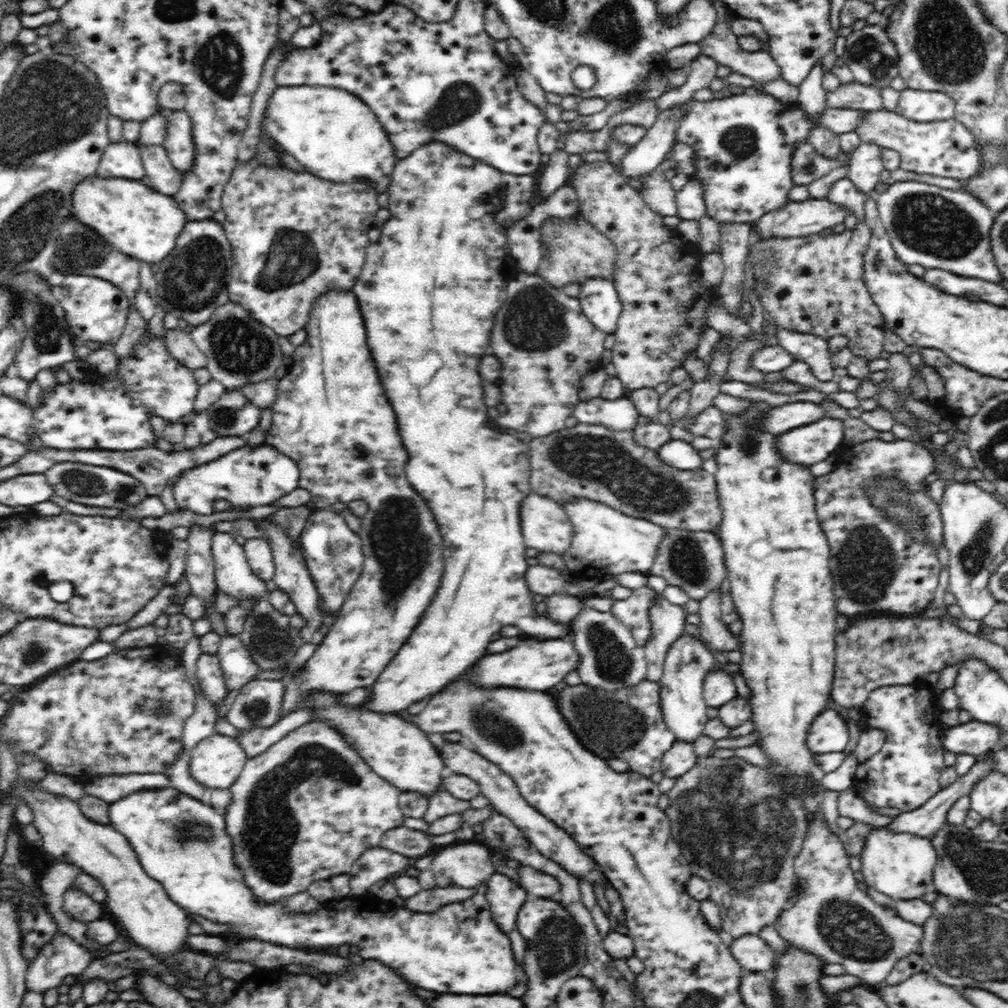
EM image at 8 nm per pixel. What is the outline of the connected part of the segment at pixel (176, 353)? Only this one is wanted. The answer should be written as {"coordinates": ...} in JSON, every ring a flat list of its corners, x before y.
{"coordinates":[[168,328,164,339,170,356,194,371,207,366,206,355,194,344,189,329]]}

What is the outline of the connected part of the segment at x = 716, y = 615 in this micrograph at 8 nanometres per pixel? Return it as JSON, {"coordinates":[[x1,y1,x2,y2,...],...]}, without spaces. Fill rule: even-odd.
{"coordinates":[[726,586,710,591,704,598,699,600,701,624,699,634,706,646,712,651,728,653,739,647,739,636,728,631,721,620,721,595]]}

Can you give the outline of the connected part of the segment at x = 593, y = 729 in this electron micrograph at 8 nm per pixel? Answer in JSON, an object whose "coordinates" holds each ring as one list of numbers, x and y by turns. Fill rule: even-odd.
{"coordinates":[[648,679,641,683,614,689,613,691,604,691,598,687,588,686,584,683,575,686,566,686,558,698,556,704,560,704,562,716,566,716,566,722,574,730,574,734,581,740,582,746,594,752,594,755,602,759,612,757,626,760,631,770,649,778,658,772,662,767,664,754,670,750,670,746,677,740,675,734,665,725,660,700,660,685]]}

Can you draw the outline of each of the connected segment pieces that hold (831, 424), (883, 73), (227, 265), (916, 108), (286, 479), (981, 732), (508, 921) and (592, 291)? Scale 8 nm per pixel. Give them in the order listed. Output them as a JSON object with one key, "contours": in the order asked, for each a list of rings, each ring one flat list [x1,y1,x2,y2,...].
{"contours":[[[822,417,820,420,792,428,792,430,779,435,777,438,777,448,779,448,781,456,788,462,812,466,816,462,826,461,833,457,833,452,843,440,842,427,842,421,837,418]],[[866,25,858,32,846,36,846,50,843,58,854,75,854,82,864,85,876,85,886,88,899,72,899,57,896,46,890,41,886,30,877,25]],[[213,219,187,221,174,250,158,262,156,301,178,319,187,321,189,328,206,323,216,308,229,301,232,265,231,246,222,224]],[[901,91,895,112,914,122,936,122,955,118,955,102,946,93,938,91]],[[265,443,259,447,246,444,182,473,174,485,174,499,179,509,201,515,210,515,217,500,226,500,235,507,249,510,256,506,272,505,299,488,299,480,299,466,289,456]],[[972,720,952,728,944,727,938,738,944,750,955,755,970,754,978,758,988,750,997,748,1000,742,1000,727]],[[494,872,484,884,493,921,502,932,510,934,517,928,517,914,526,902,527,892,507,875]],[[588,279,579,284,582,312,605,333,613,334,622,310,622,303,612,279]]]}

